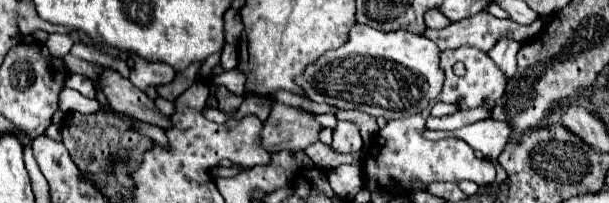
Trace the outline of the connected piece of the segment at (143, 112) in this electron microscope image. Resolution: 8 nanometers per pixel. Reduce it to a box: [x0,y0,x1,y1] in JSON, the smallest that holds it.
[101,69,171,131]

